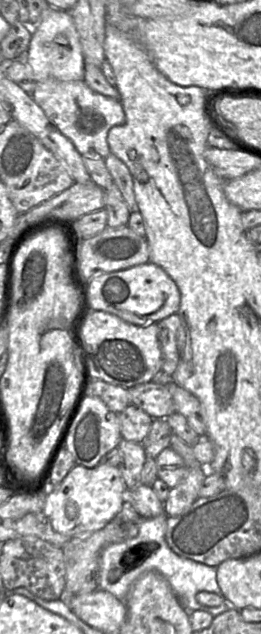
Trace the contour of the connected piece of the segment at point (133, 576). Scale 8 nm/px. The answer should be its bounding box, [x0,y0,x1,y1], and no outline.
[98,513,233,617]

